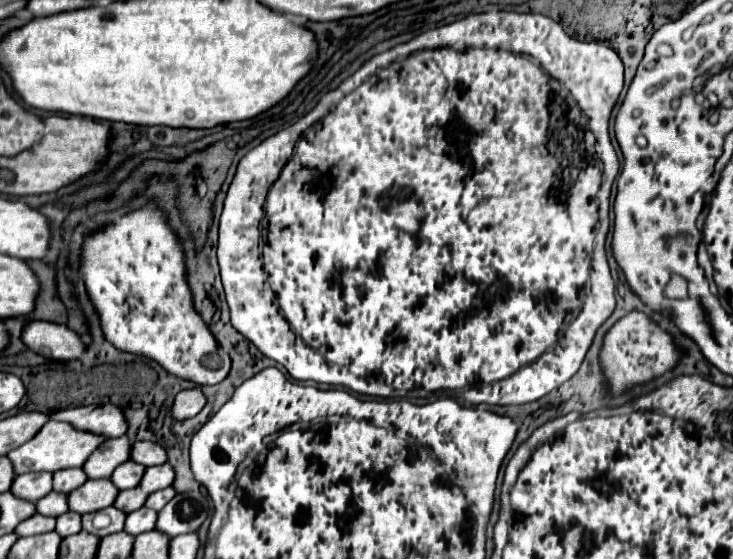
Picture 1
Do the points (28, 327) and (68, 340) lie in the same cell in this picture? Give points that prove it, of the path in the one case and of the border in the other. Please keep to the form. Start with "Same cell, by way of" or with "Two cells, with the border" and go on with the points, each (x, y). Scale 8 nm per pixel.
Same cell, by way of (49, 332)

